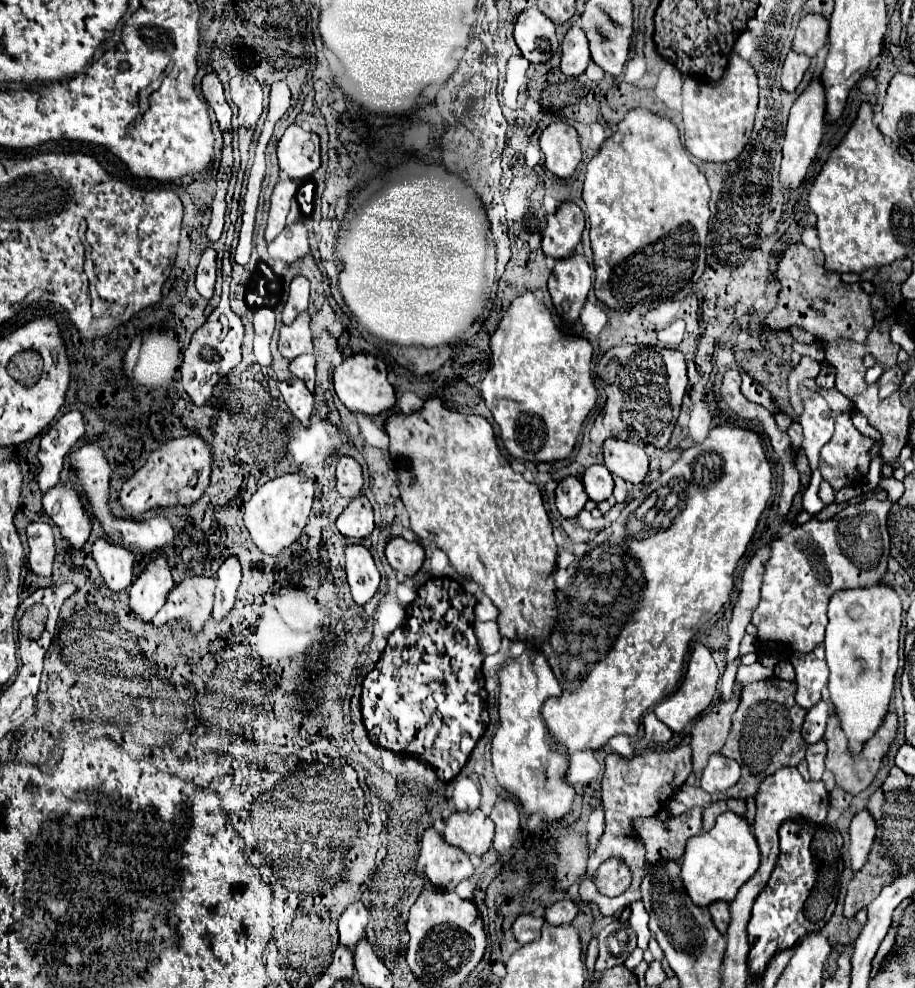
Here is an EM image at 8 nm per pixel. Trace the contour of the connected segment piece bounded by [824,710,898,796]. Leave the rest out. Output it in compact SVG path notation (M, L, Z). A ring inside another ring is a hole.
M836 710L830 712L830 718L828 718L828 726L826 726L826 732L824 732L824 740L828 744L828 754L826 754L826 768L832 770L836 774L836 784L842 786L846 792L850 792L852 796L860 794L862 790L866 790L872 780L876 778L880 766L882 766L882 758L888 754L892 742L896 740L896 730L898 730L898 714L896 712L888 712L882 726L876 730L876 734L864 742L862 750L858 754L852 754L848 750L848 740L844 736L844 730L840 726L840 720L838 720L838 714Z

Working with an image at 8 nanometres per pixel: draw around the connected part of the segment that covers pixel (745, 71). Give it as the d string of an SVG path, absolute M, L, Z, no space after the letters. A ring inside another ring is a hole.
M736 52L730 54L728 66L718 82L698 80L694 76L686 76L684 94L682 94L682 116L684 116L684 144L688 152L704 162L728 162L734 160L742 148L750 140L750 132L754 126L754 116L758 110L758 78L752 64L740 58Z

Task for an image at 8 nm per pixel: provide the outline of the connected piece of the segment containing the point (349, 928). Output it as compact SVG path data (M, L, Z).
M364 900L352 902L344 914L340 916L338 922L338 932L340 932L340 944L346 944L350 950L358 944L358 940L364 936L364 928L368 924L370 912L364 906Z

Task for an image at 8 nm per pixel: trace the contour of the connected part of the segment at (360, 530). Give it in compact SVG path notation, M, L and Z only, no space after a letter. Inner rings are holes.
M364 494L354 496L348 502L346 510L338 516L336 526L350 540L366 538L374 530L374 516L372 516L372 506L368 498Z

